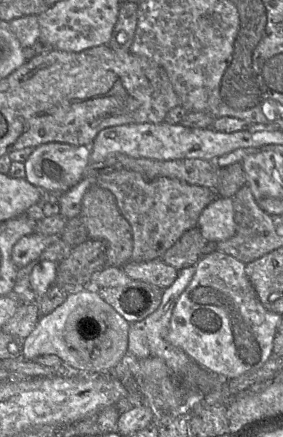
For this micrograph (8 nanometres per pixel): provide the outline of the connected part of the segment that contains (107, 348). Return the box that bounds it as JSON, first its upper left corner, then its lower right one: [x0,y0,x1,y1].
[22,287,130,374]

